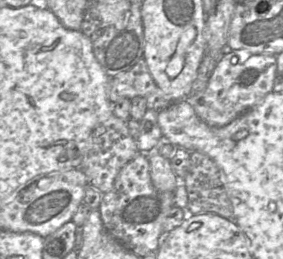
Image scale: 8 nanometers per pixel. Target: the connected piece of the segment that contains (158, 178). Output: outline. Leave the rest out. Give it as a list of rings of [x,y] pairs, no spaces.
[[[164,137],[161,138],[159,144],[152,148],[148,152],[140,152],[140,153],[146,153],[149,163],[150,163],[150,176],[151,176],[151,181],[154,187],[159,191],[159,192],[171,192],[174,193],[178,185],[180,184],[181,181],[176,174],[174,173],[172,167],[171,167],[171,162],[169,159],[163,157],[159,149],[161,148],[162,145],[164,144],[171,144],[169,140]]]

